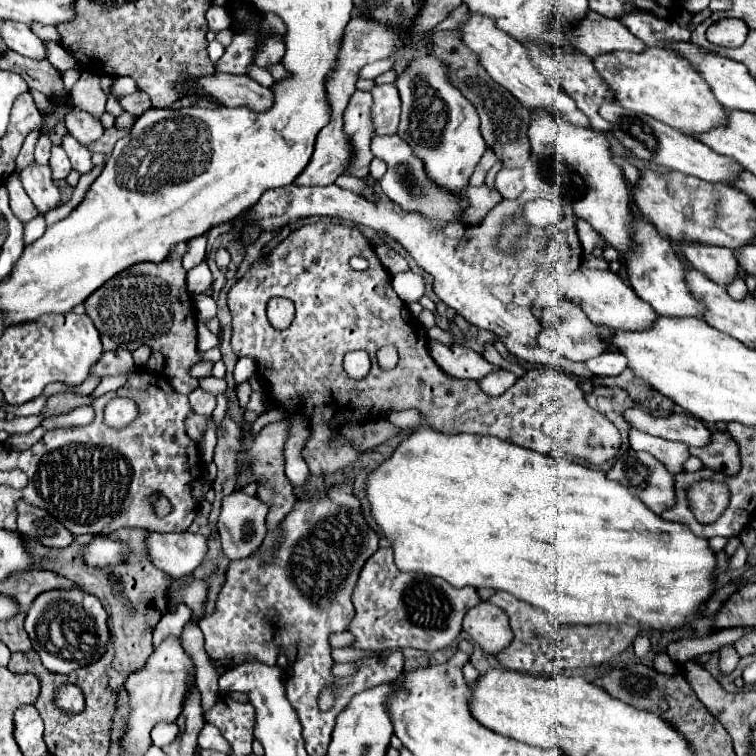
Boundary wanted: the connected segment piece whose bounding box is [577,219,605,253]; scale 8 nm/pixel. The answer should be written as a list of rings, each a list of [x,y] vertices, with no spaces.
[[[581,219],[577,221],[577,235],[581,239],[581,245],[583,245],[585,253],[591,253],[595,247],[605,247],[605,241],[591,229],[591,225],[587,225]]]

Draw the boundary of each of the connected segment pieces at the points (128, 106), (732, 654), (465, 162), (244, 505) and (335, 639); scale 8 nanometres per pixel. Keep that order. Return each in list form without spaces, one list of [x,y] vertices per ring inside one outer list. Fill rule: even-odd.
[[[135,91],[135,93],[119,99],[119,103],[121,103],[121,107],[123,107],[127,113],[131,113],[131,115],[135,115],[135,117],[139,117],[139,115],[143,115],[147,109],[151,109],[151,101],[149,101],[147,93],[143,93],[143,91]]]
[[[731,645],[719,649],[719,669],[723,675],[730,675],[737,667],[740,656]]]
[[[419,55],[411,59],[411,65],[397,77],[395,85],[403,103],[399,137],[413,147],[419,159],[423,159],[429,177],[437,185],[453,193],[465,191],[473,169],[487,147],[479,131],[477,109],[459,93],[459,89],[455,89],[455,85],[451,85],[447,69],[443,69],[443,63],[437,57]]]
[[[235,491],[235,493],[231,493],[229,497],[223,499],[217,531],[221,535],[223,553],[231,561],[233,559],[247,559],[251,553],[255,553],[259,543],[263,543],[263,537],[267,535],[267,527],[265,527],[267,513],[269,513],[269,507],[263,501],[259,501],[257,497],[251,497],[243,491]]]
[[[349,631],[331,635],[331,645],[335,645],[335,647],[349,647],[349,645],[353,645],[353,643],[355,643],[355,637],[353,637]]]

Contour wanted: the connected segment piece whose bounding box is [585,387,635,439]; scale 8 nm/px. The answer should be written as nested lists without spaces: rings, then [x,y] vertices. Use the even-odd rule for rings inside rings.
[[[595,387],[593,393],[585,395],[585,401],[595,411],[603,413],[619,429],[621,437],[627,439],[631,427],[623,419],[623,409],[629,409],[635,403],[631,401],[631,397],[621,387]]]

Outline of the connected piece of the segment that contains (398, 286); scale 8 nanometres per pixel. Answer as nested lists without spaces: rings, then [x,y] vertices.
[[[405,271],[405,273],[397,273],[393,275],[393,291],[409,305],[413,301],[419,301],[425,293],[425,283],[423,277],[413,273],[413,271]]]

